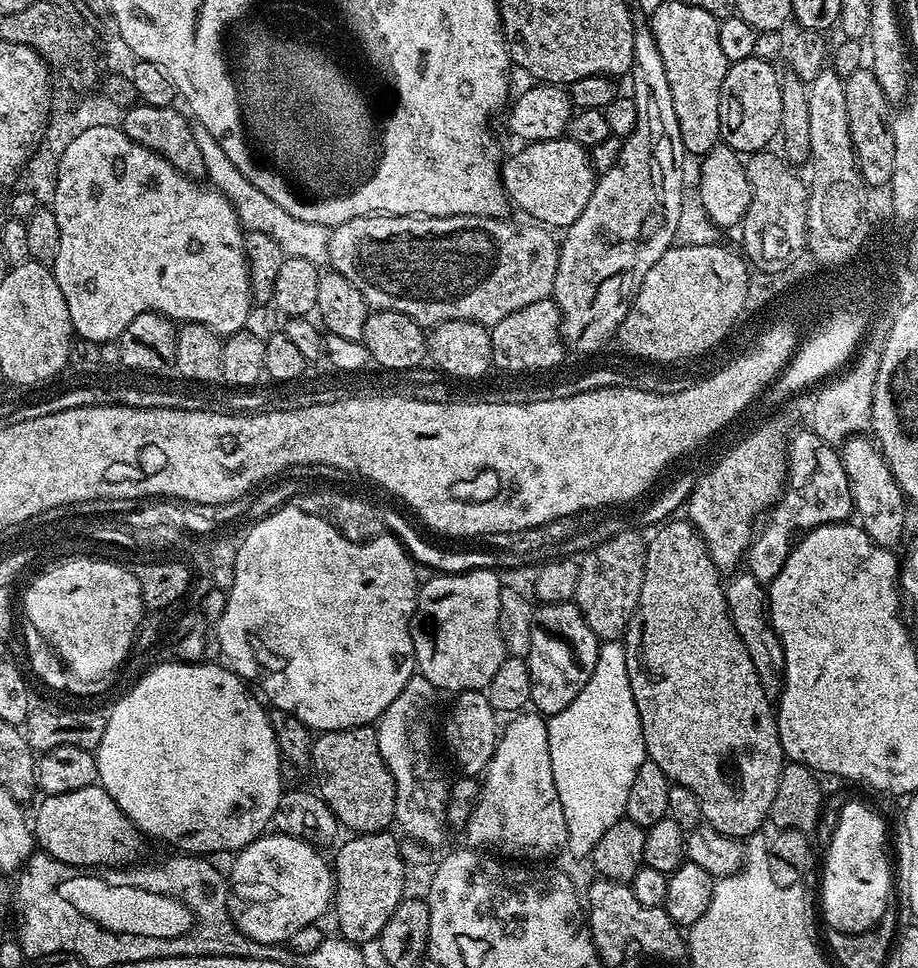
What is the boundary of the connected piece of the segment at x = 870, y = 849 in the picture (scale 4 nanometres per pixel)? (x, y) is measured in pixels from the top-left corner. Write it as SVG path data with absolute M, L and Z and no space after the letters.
M848 804L840 812L840 817L836 820L836 829L832 832L832 841L828 844L828 853L824 856L824 877L820 880L820 904L824 907L824 920L833 932L865 932L870 930L886 914L890 906L892 896L892 864L888 861L888 828L884 825L884 820L872 808L867 808L864 804Z

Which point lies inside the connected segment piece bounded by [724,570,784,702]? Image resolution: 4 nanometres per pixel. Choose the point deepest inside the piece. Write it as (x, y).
(747, 598)

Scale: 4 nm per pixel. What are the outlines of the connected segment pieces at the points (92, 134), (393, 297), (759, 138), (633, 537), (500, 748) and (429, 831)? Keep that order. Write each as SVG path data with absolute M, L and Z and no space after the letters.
M119 127L84 128L82 134L78 134L78 138L70 142L70 146L66 146L66 154L62 154L62 162L58 166L56 189L50 201L54 218L58 218L58 231L62 233L62 238L58 242L58 258L56 263L51 265L51 269L56 275L58 290L62 290L62 298L66 298L66 310L70 310L73 333L79 339L93 340L99 345L119 341L126 326L130 326L130 322L134 322L138 314L147 312L157 312L158 315L167 316L173 322L204 324L221 338L233 336L247 325L244 323L248 320L248 311L254 308L254 301L252 283L248 277L248 259L244 253L245 229L240 227L240 219L227 198L215 188L200 183L199 179L182 175L156 152L151 152L146 146L134 142Z
M359 216L345 224L337 224L330 231L330 246L328 247L328 264L331 271L342 274L342 278L350 278L350 282L354 282L354 286L358 286L358 290L362 290L362 298L366 298L369 309L385 312L386 310L394 310L398 314L406 314L412 320L416 320L421 326L435 326L437 324L445 324L451 320L469 320L475 324L491 326L502 322L502 318L506 318L506 314L514 314L514 310L522 310L522 306L530 306L530 302L538 302L539 300L547 300L552 295L552 287L554 286L554 278L558 270L558 258L560 257L560 244L558 243L551 231L547 227L541 226L535 222L524 222L528 224L507 224L507 219L499 216Z
M751 56L745 60L734 60L729 63L728 73L722 82L720 91L720 139L736 152L751 154L767 149L772 139L777 139L782 122L782 90L780 89L779 71L772 69L767 60Z
M617 531L608 540L585 552L579 561L578 590L574 603L597 641L620 640L628 629L642 594L645 551L645 537L640 537L636 532Z
M528 710L523 714L516 714L511 717L508 725L504 724L499 733L499 740L496 743L496 749L488 762L487 768L482 773L482 783L480 785L480 797L474 806L474 814L470 814L468 827L466 829L467 847L485 854L495 854L500 858L507 858L512 862L548 862L551 856L562 853L568 847L568 835L566 834L566 814L562 814L562 802L558 798L558 786L554 786L554 770L550 762L550 742L548 741L548 722L543 715L535 711Z
M414 674L406 682L406 686L402 686L402 694L398 694L398 698L394 698L394 702L390 702L390 706L386 706L386 710L381 714L378 723L375 725L376 737L378 738L378 750L382 750L382 758L386 762L386 766L390 770L390 774L394 778L394 786L396 787L396 819L395 823L400 824L400 828L404 831L403 835L407 839L415 840L417 844L424 845L429 850L435 850L450 833L450 821L448 818L448 790L450 787L449 777L444 777L442 769L436 765L436 748L432 745L432 723L436 720L436 696L438 697L438 689L429 682L425 676Z

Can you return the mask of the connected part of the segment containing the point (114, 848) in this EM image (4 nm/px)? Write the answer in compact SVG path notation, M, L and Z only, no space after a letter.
M99 786L44 796L34 820L35 843L58 862L81 870L97 866L128 866L140 852L142 833Z

